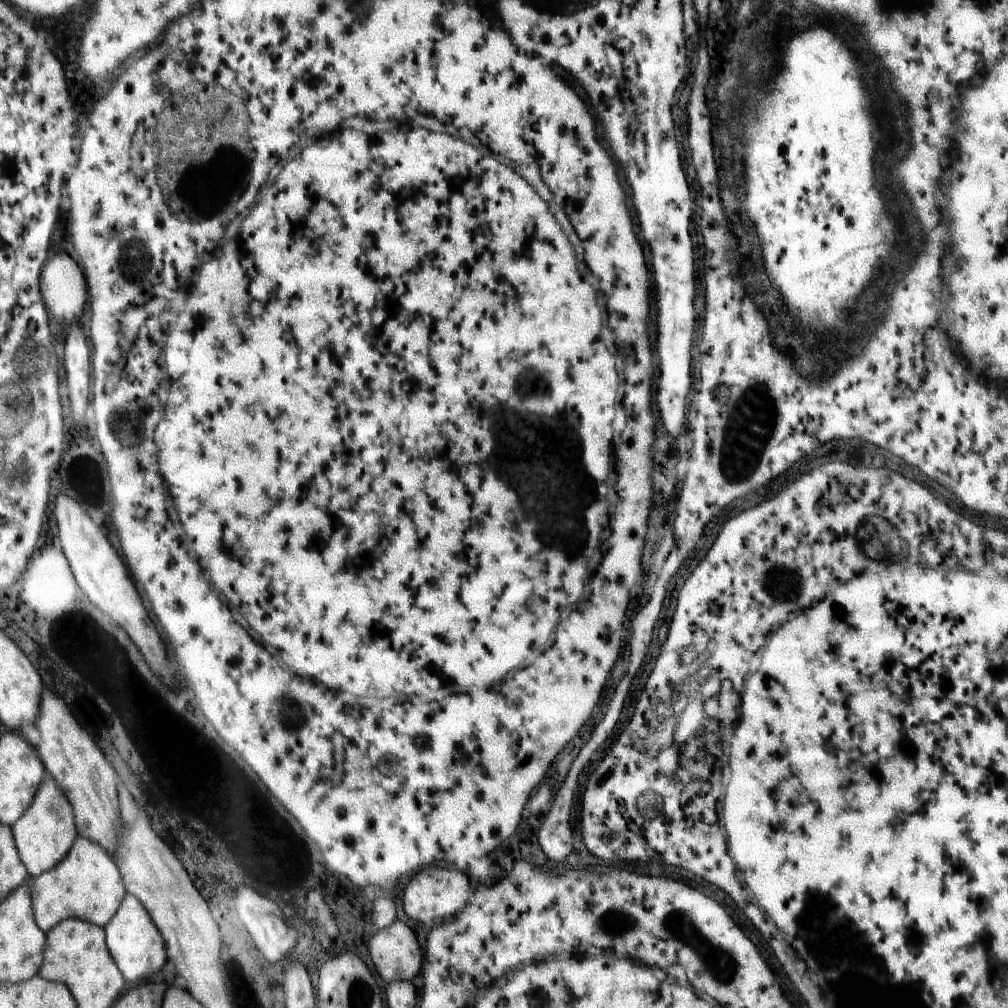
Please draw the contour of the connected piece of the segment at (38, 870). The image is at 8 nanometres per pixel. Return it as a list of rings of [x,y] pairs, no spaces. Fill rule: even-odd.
[[[44,774],[30,806],[13,824],[12,830],[21,861],[28,868],[30,878],[40,877],[42,873],[60,865],[69,854],[79,832],[75,822],[73,805],[61,787],[57,785],[53,775]]]

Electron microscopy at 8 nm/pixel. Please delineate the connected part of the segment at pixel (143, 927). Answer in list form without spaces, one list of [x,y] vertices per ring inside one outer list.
[[[129,892],[124,895],[118,912],[110,919],[104,930],[109,950],[126,982],[130,982],[131,985],[140,980],[148,980],[166,964],[167,950],[164,950],[165,941],[161,931],[157,929],[144,904]]]

